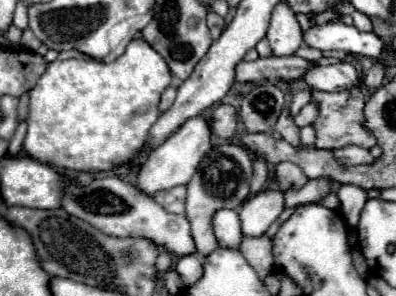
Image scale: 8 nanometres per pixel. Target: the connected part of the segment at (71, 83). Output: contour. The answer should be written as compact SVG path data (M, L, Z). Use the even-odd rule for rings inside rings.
M134 38L126 52L114 62L96 62L82 52L60 52L58 58L48 64L44 76L30 90L30 112L26 118L28 132L24 140L24 152L44 164L66 172L106 172L114 164L130 158L134 150L144 144L148 130L158 120L158 102L162 92L172 84L172 74L166 60L144 40Z

